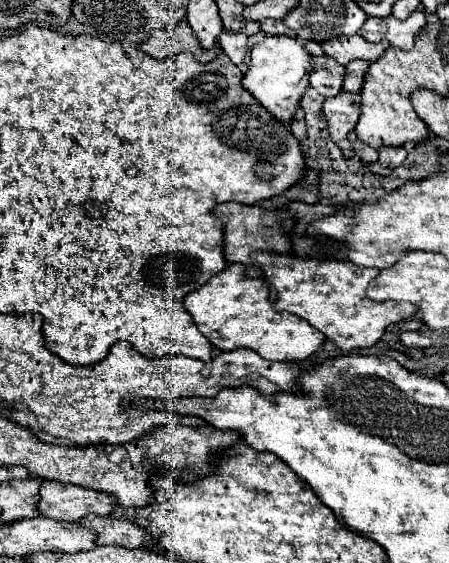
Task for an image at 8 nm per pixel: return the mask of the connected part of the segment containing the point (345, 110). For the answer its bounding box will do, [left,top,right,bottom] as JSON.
[323,93,359,159]

